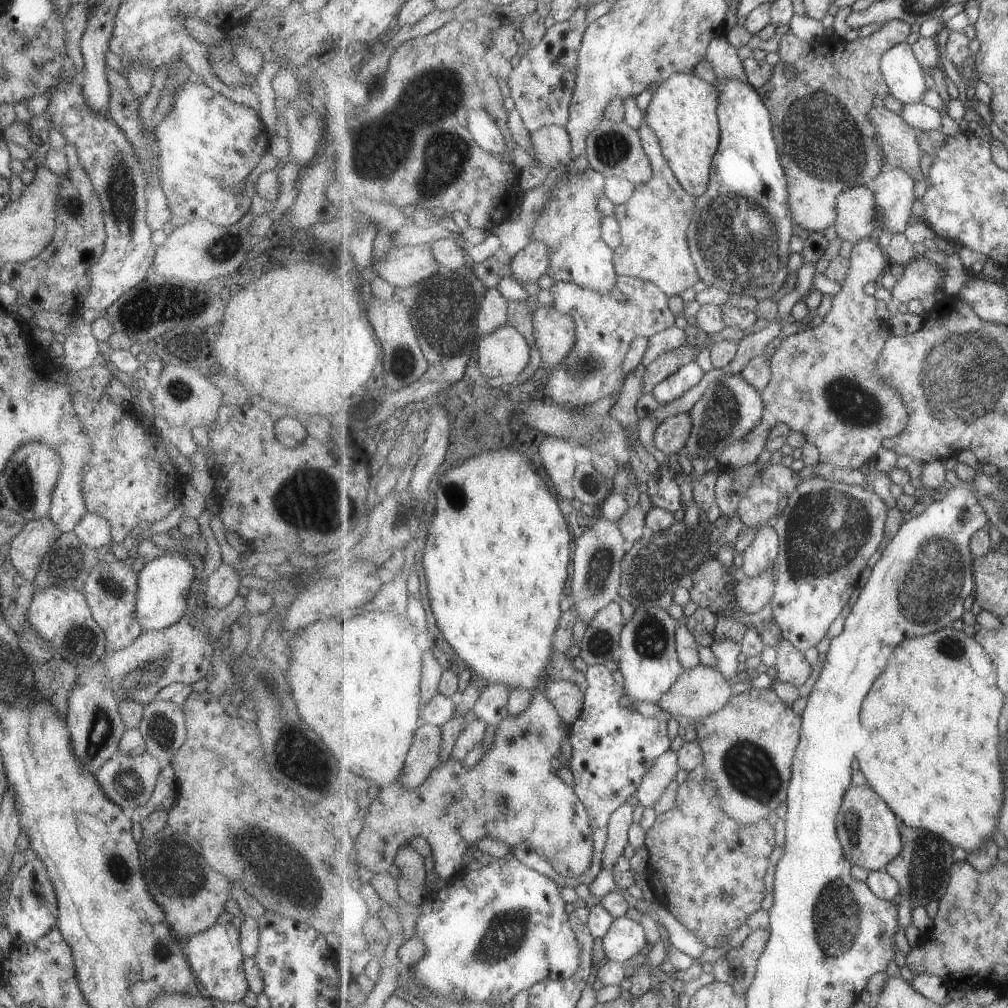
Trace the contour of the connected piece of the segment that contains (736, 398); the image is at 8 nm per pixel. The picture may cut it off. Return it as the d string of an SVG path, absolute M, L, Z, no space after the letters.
M740 373L713 382L691 411L695 426L685 452L705 461L709 457L719 458L761 424L765 411L763 392L750 385Z

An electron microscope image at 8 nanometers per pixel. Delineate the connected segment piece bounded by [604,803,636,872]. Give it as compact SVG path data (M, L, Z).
M632 804L622 806L611 819L609 844L604 858L605 869L615 871L617 861L631 846L631 831L636 820L636 808Z

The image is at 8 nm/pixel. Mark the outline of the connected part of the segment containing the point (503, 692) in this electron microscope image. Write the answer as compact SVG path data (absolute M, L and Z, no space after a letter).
M502 684L488 686L475 704L470 716L476 716L499 728L510 717L508 702L510 702L511 691L512 689Z

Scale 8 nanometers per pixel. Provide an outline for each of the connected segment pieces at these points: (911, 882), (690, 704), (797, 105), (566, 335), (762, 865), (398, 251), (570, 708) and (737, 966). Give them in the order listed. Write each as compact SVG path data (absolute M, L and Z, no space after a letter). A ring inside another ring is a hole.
M902 824L904 851L887 870L902 886L902 894L909 894L912 907L928 905L934 900L942 900L948 893L952 870L955 867L954 846L931 831L919 830Z
M700 664L697 668L687 669L673 690L670 690L670 693L658 703L658 706L675 717L681 715L693 723L698 722L721 712L730 704L734 697L733 685L734 682L728 682L728 678L720 670Z
M897 19L869 37L858 37L853 42L829 38L827 34L806 42L791 31L781 37L781 60L775 67L774 76L759 92L772 112L775 136L782 151L783 164L788 170L795 224L812 233L826 232L838 223L839 197L852 187L872 186L872 182L888 169L887 155L879 142L878 128L871 113L877 107L886 107L886 100L892 95L883 72L884 56L897 45L906 43L916 30L908 22ZM791 66L796 70L795 78L786 76L786 70Z
M538 305L534 336L543 358L541 368L554 370L577 348L576 320L571 315L558 311L554 306Z
M708 778L687 780L679 788L676 805L660 814L654 829L647 834L647 849L652 852L654 884L660 900L668 902L670 911L690 931L710 947L724 946L727 938L762 909L768 896L767 878L773 875L772 854L778 846L776 826L767 817L748 825L736 821L725 810L720 787Z
M394 244L388 254L376 262L375 266L384 281L395 288L404 289L430 279L442 270L432 244L420 244L420 246Z
M553 681L547 684L549 697L566 723L574 726L584 711L584 692L574 681Z
M771 928L756 930L744 947L728 951L716 960L712 967L717 980L732 984L740 995L748 994L757 978L760 960L766 953L772 936Z

